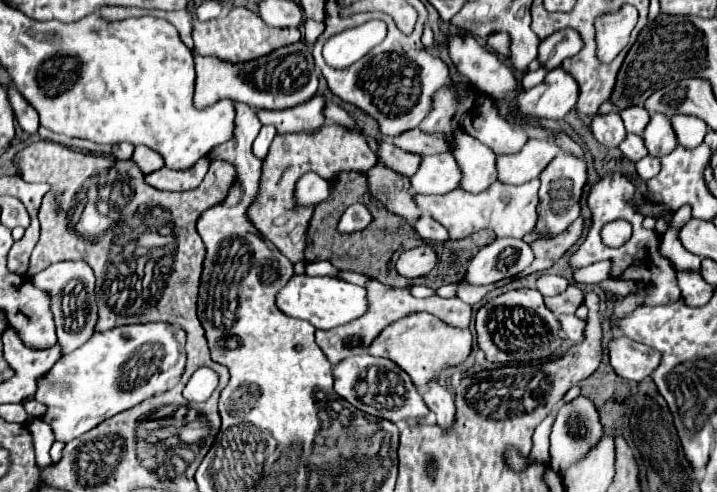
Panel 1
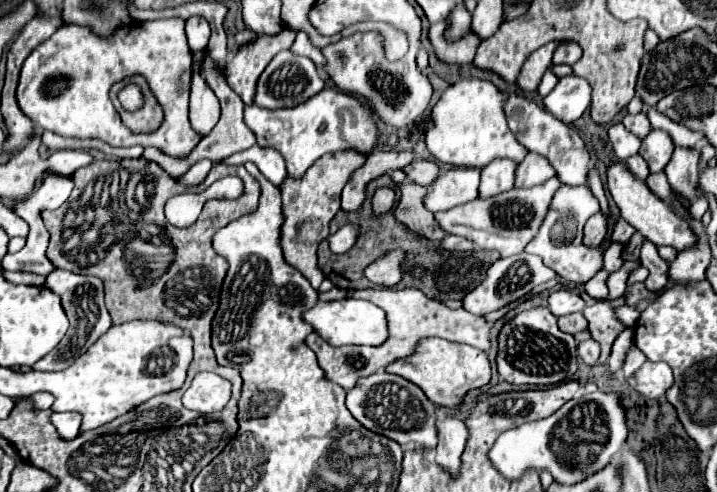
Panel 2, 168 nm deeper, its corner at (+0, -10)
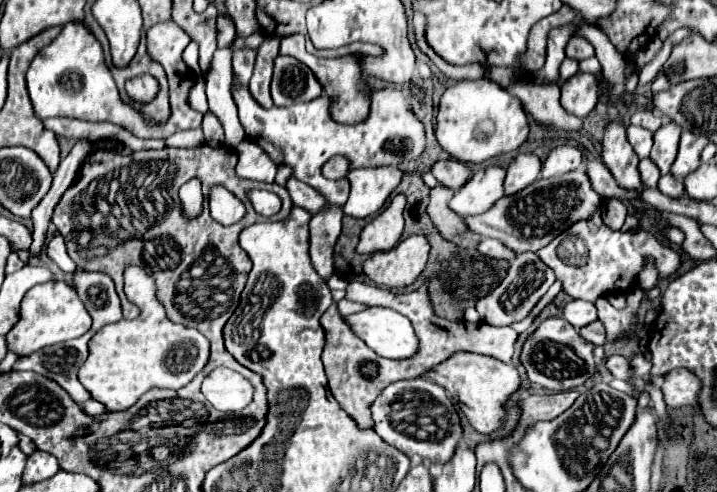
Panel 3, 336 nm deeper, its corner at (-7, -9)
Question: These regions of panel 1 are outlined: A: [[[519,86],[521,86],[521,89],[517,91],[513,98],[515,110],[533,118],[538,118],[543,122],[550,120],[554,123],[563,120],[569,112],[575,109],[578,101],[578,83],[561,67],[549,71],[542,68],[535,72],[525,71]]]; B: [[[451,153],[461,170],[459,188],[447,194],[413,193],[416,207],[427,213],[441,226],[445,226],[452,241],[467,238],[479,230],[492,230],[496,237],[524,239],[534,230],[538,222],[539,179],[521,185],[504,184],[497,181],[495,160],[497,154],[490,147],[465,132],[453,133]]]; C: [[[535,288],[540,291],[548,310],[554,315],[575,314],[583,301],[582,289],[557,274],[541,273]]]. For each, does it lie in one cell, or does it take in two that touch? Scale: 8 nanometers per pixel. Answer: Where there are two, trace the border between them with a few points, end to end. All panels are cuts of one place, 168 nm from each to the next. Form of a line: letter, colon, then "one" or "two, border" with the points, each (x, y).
A: two, border (547, 71), (538, 83), (527, 89), (520, 89)
B: two, border (496, 181), (494, 180), (479, 192), (471, 192), (461, 187), (459, 188)
C: two, border (569, 283), (560, 293), (543, 297)

